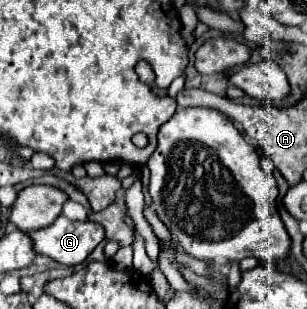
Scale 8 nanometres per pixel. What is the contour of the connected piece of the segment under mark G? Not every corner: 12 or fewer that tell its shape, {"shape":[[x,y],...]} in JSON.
{"shape":[[59,216],[31,234],[35,254],[81,264],[105,238],[95,222]]}

